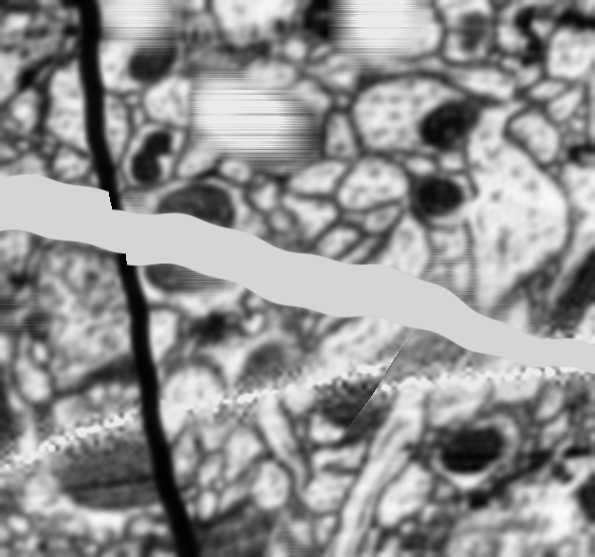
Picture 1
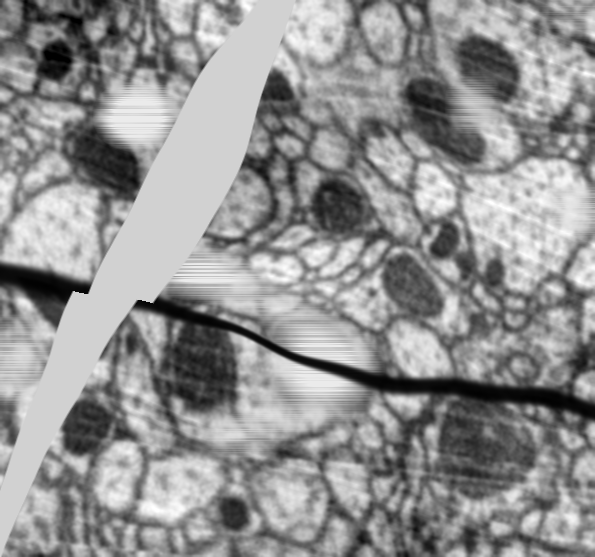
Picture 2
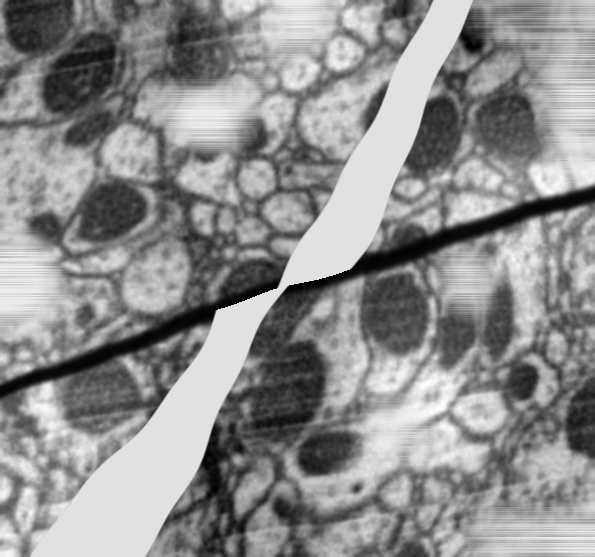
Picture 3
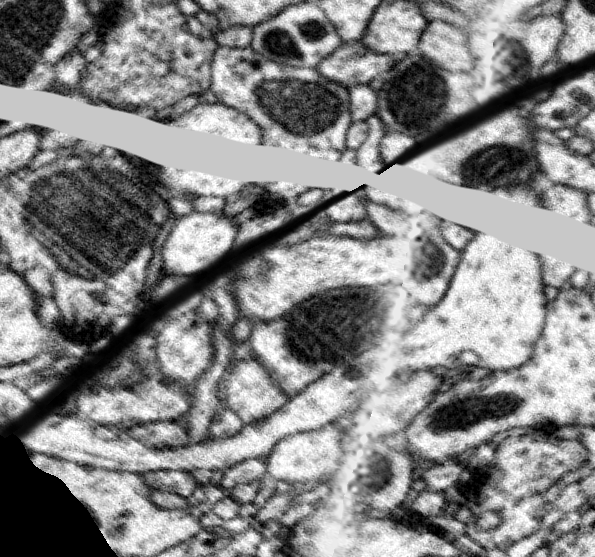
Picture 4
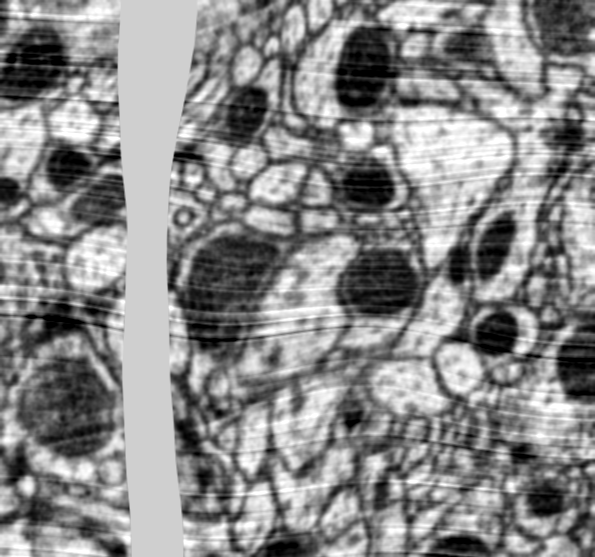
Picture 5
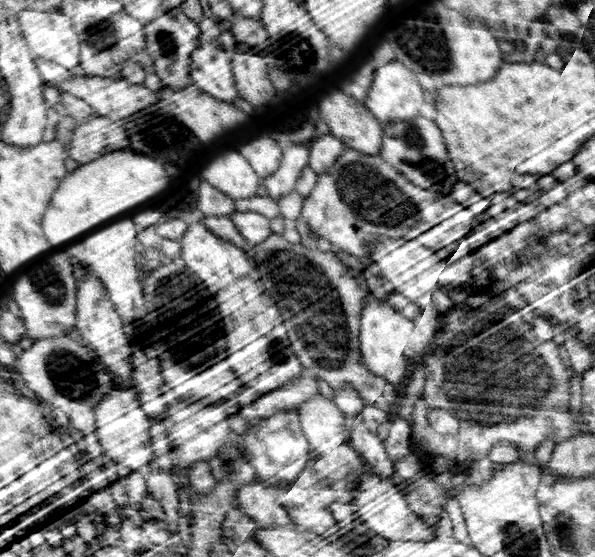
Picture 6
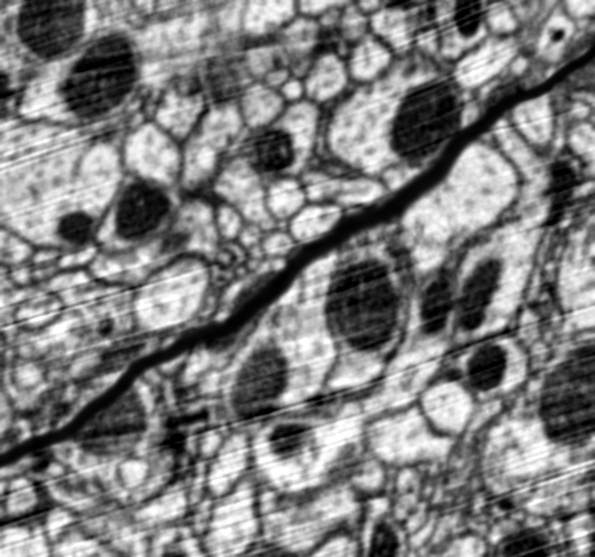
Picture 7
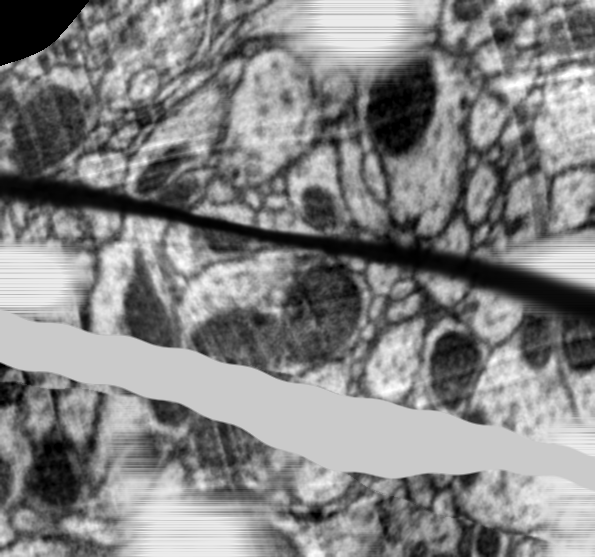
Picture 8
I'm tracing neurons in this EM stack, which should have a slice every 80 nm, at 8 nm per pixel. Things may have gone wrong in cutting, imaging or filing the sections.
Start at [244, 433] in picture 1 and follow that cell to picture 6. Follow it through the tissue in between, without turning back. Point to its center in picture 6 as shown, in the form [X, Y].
[324, 423]

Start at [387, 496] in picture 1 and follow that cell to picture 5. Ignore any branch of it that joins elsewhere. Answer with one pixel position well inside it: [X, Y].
[459, 368]

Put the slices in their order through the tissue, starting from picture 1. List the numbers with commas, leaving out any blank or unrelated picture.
1, 4, 6, 2, 5, 7, 3, 8

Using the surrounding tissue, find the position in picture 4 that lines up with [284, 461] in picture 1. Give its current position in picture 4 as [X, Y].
[211, 334]

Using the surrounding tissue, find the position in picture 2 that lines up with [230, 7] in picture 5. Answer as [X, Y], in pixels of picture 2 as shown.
[312, 83]

